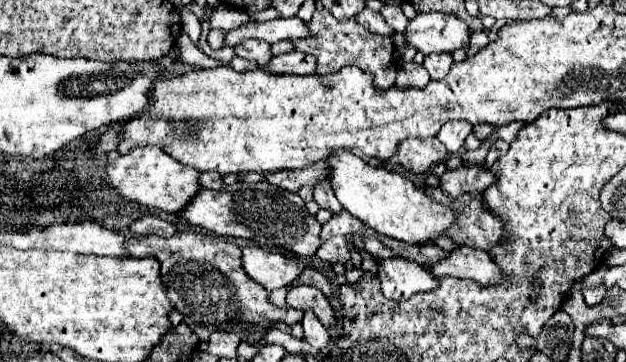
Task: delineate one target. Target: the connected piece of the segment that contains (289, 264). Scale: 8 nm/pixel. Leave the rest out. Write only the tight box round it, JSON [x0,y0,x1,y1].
[244,247,306,291]

